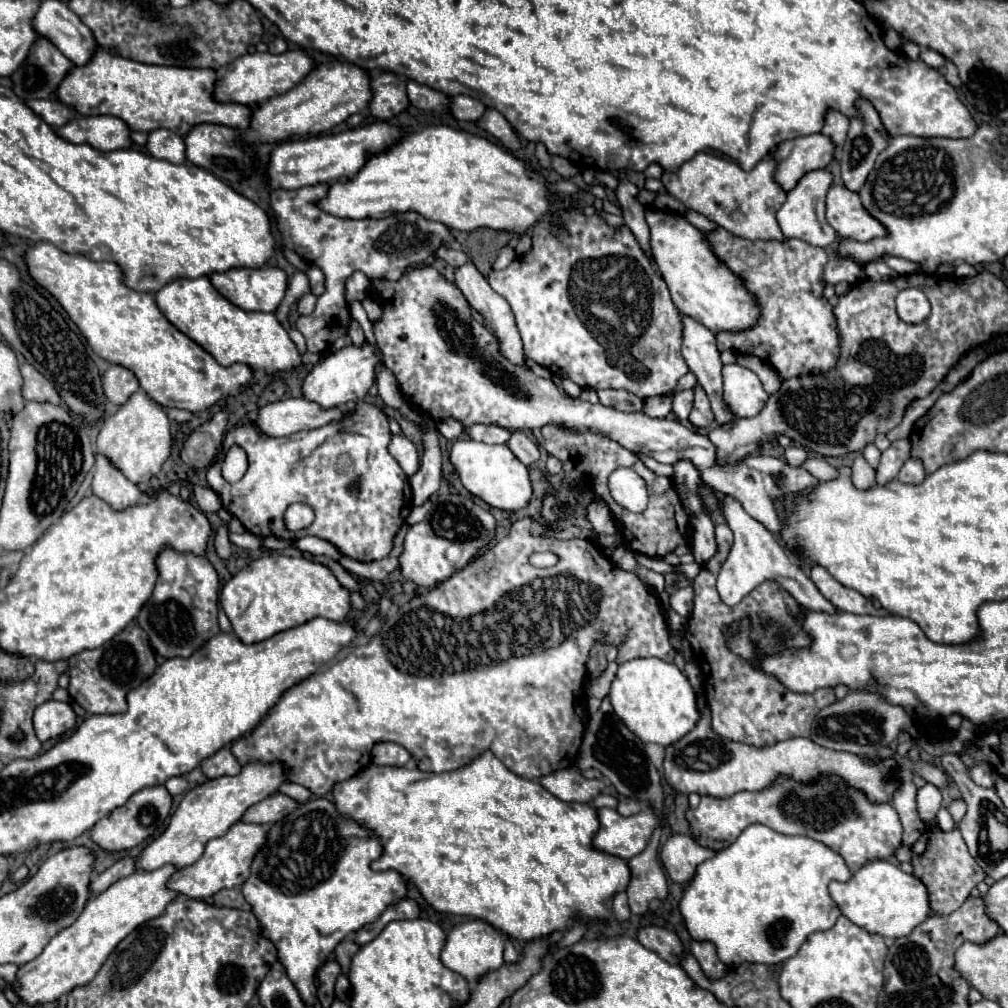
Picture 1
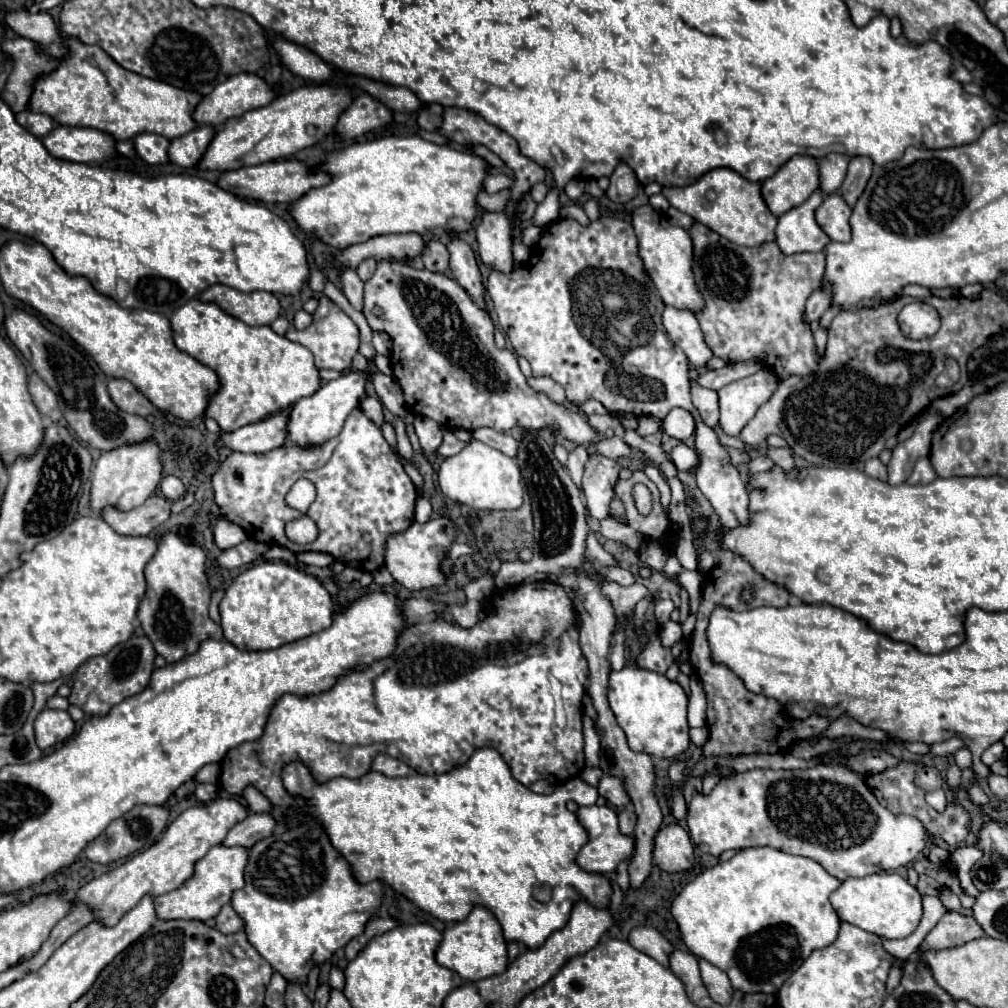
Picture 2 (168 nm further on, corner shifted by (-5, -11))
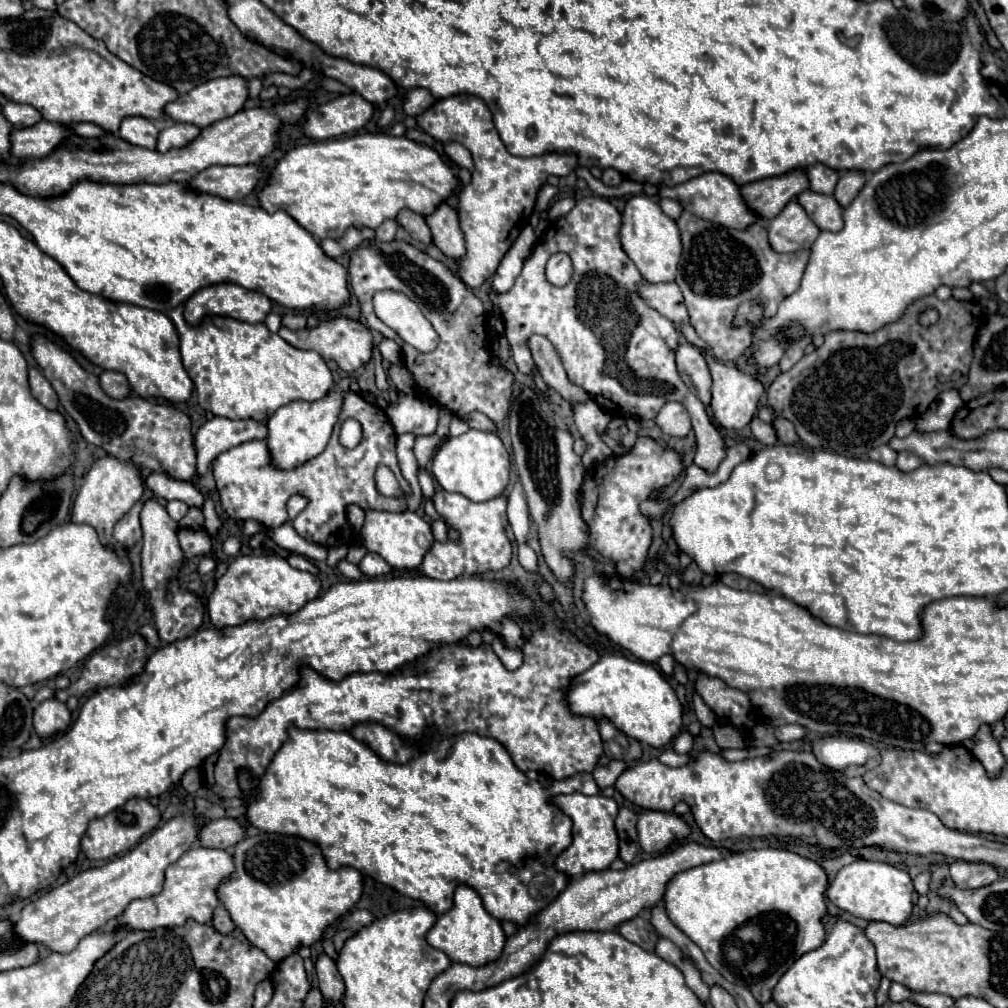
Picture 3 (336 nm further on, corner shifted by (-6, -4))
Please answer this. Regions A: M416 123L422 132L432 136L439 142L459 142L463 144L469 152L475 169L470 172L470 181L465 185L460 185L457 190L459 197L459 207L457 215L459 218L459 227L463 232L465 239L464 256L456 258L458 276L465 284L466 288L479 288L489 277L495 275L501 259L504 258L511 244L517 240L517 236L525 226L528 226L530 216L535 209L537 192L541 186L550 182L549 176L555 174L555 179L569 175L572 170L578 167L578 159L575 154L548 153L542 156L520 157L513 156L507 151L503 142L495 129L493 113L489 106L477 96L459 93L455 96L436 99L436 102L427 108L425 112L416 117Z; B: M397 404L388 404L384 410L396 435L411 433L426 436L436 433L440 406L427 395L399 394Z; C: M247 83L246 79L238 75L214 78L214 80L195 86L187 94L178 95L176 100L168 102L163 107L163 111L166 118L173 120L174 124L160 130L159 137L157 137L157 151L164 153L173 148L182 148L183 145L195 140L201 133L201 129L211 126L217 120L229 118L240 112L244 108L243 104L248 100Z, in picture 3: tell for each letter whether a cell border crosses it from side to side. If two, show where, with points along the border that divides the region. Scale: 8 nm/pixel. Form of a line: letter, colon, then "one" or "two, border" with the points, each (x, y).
A: one
B: one
C: two, border (174, 123), (176, 121), (192, 123), (200, 129)

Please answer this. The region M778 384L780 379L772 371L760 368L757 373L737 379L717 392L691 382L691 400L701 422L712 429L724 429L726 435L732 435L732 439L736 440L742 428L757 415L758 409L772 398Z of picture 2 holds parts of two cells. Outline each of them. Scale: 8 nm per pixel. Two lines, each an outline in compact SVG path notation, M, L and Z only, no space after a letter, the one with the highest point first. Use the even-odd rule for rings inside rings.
M760 368L757 373L749 375L743 379L729 383L725 387L717 391L719 398L719 429L726 435L732 435L732 439L736 440L742 428L757 415L758 409L772 398L772 394L778 388L780 379L770 370Z
M691 382L691 400L700 421L712 429L719 429L719 398L713 389L705 389Z

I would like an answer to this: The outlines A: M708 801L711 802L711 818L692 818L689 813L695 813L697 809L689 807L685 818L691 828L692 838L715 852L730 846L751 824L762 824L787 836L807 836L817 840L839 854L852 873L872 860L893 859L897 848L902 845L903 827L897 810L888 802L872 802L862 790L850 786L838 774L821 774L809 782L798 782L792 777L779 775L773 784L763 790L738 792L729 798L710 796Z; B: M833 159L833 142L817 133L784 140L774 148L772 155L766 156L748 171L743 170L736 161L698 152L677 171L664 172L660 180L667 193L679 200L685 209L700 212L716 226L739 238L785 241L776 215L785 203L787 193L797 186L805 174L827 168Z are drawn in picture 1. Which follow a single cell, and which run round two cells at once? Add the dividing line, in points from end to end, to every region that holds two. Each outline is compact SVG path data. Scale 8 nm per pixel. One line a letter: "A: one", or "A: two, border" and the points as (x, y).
A: one
B: two, border (772, 155), (775, 164), (772, 177), (786, 193)

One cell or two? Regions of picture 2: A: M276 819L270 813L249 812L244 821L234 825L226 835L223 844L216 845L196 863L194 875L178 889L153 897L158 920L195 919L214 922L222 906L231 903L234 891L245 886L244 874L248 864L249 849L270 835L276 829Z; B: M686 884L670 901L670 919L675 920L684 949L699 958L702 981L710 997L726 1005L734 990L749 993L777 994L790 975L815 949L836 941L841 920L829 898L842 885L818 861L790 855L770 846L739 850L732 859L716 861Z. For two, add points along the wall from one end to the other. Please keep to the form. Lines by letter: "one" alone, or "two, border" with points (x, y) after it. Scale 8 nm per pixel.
A: two, border (223, 844), (228, 846), (240, 844), (248, 849)
B: two, border (699, 958), (705, 958), (719, 967), (728, 976), (730, 984), (734, 989)

